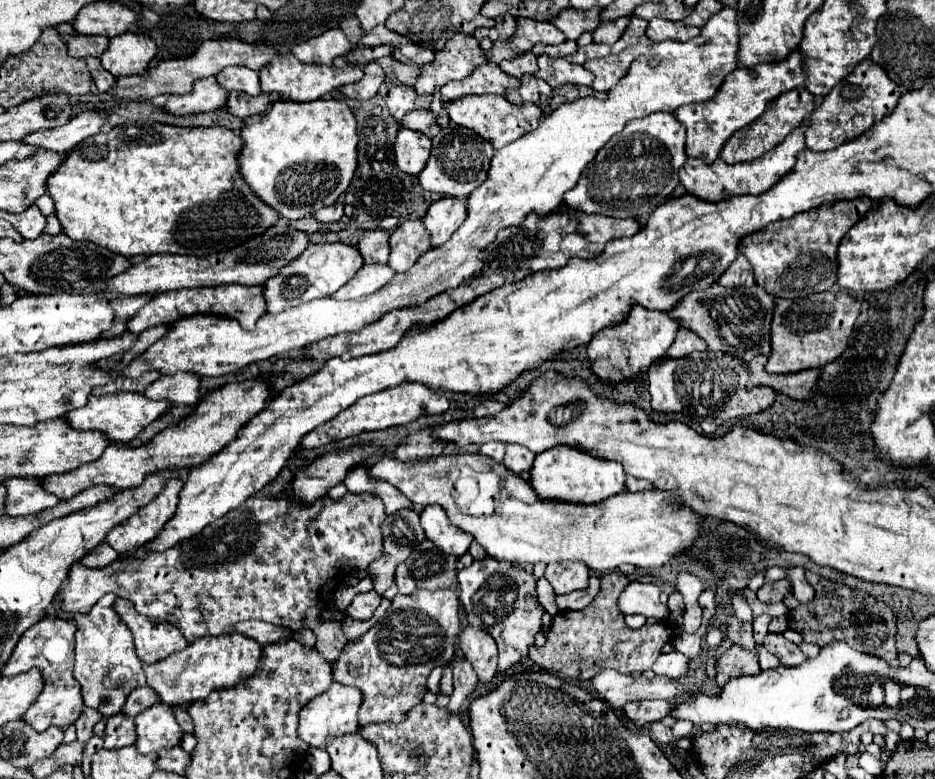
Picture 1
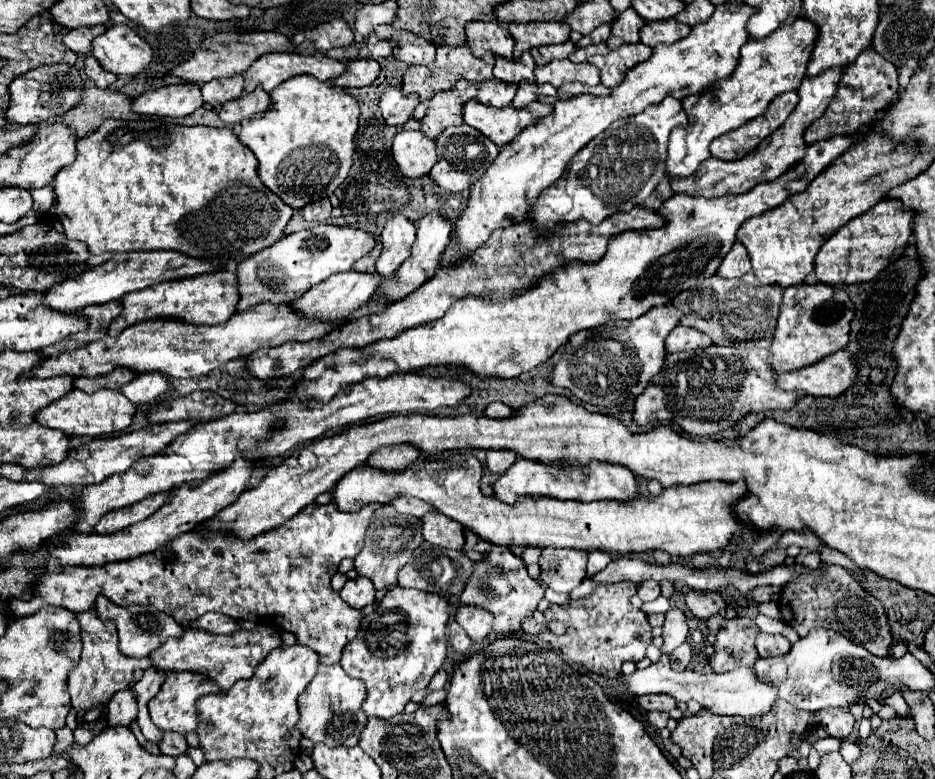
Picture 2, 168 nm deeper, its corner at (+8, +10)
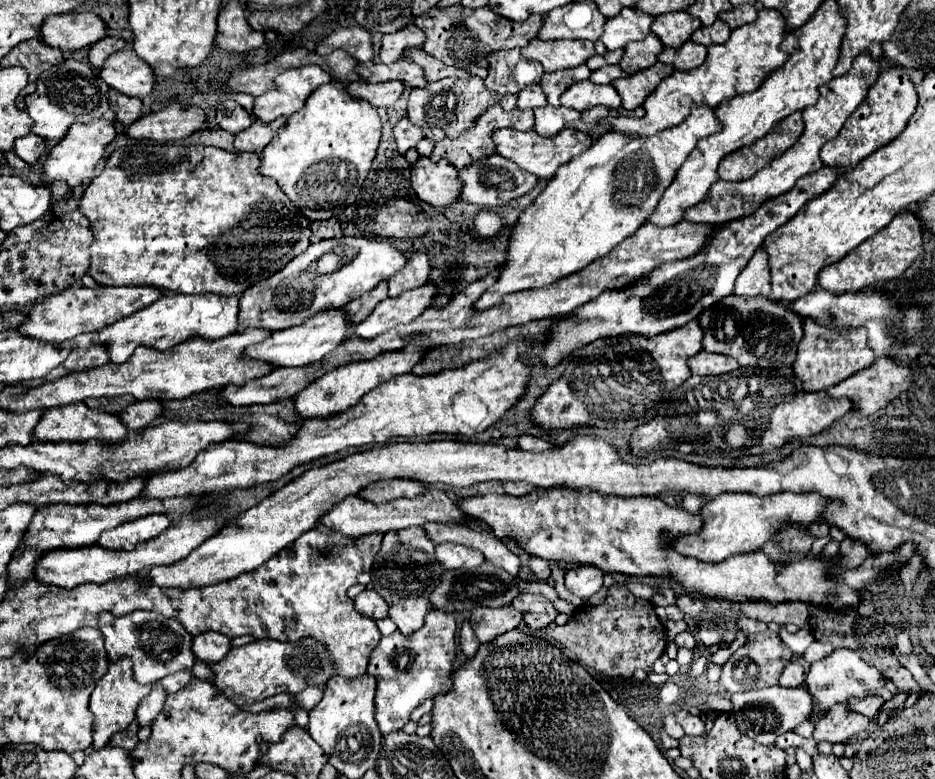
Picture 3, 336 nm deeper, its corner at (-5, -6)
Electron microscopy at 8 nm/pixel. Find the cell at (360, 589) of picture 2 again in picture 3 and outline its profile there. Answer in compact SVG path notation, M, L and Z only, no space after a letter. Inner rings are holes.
M364 590L354 598L354 608L372 618L372 620L382 620L388 616L388 604L380 598L380 594L376 590Z

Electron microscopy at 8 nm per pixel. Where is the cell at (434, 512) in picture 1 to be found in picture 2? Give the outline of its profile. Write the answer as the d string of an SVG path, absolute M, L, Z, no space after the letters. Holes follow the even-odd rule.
M427 512L421 520L423 526L423 538L435 546L441 548L451 548L451 550L461 550L465 544L465 532L463 526L455 520L449 520L441 512Z

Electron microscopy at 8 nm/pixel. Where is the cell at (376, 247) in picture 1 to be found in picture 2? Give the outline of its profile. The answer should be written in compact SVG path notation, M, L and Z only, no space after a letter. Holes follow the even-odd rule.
M375 236L375 248L367 256L363 256L353 266L353 270L357 270L357 272L375 272L375 260L379 258L379 254L381 254L381 240L379 240L379 236Z

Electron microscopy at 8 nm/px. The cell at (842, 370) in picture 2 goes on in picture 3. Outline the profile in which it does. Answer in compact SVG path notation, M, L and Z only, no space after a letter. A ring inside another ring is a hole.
M878 358L872 368L866 368L866 370L860 370L856 372L854 376L850 376L848 380L828 388L828 396L832 398L840 398L840 396L848 396L850 400L854 400L854 406L860 414L864 416L870 416L874 414L876 410L884 408L888 402L892 402L896 396L900 396L902 392L906 392L910 388L910 382L912 382L912 368L910 366L904 366L904 364L898 364L894 358Z

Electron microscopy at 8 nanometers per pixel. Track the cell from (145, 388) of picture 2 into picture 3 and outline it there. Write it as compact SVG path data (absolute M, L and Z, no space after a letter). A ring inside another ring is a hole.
M142 400L124 408L118 416L130 430L140 430L148 428L160 414L162 414L162 404L158 400Z

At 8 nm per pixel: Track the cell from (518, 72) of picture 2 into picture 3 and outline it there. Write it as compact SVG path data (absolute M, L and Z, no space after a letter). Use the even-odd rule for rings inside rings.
M536 84L536 86L532 86L532 88L524 88L524 92L520 92L518 94L518 108L520 110L526 110L526 108L540 108L540 106L546 106L548 102L546 102L546 96L544 96L544 92L542 92L542 88Z

